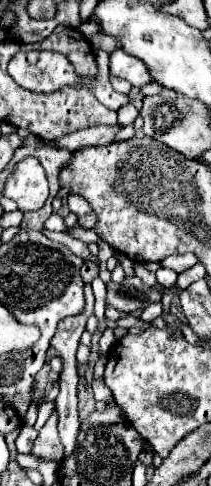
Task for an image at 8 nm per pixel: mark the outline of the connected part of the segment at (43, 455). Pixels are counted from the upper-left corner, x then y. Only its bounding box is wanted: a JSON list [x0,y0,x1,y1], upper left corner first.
[31,412,63,462]

